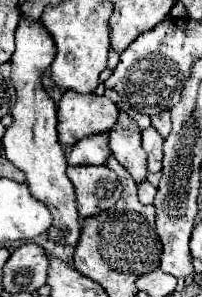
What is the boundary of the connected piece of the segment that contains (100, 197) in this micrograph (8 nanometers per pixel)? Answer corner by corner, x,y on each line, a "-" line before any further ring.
68,167
68,179
76,189
82,219
110,209
122,193
116,173
106,167

